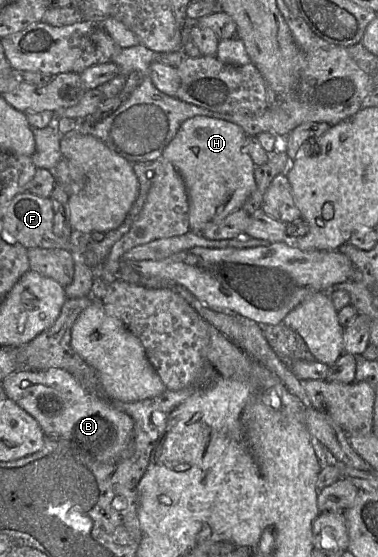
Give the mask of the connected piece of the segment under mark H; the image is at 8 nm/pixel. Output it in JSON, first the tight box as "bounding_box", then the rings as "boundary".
{"bounding_box":[162,116,255,233],"boundary":[[[195,116],[182,123],[162,156],[177,169],[186,186],[190,231],[200,233],[211,221],[219,221],[240,209],[255,189],[255,164],[245,151],[244,130],[232,122]]]}

